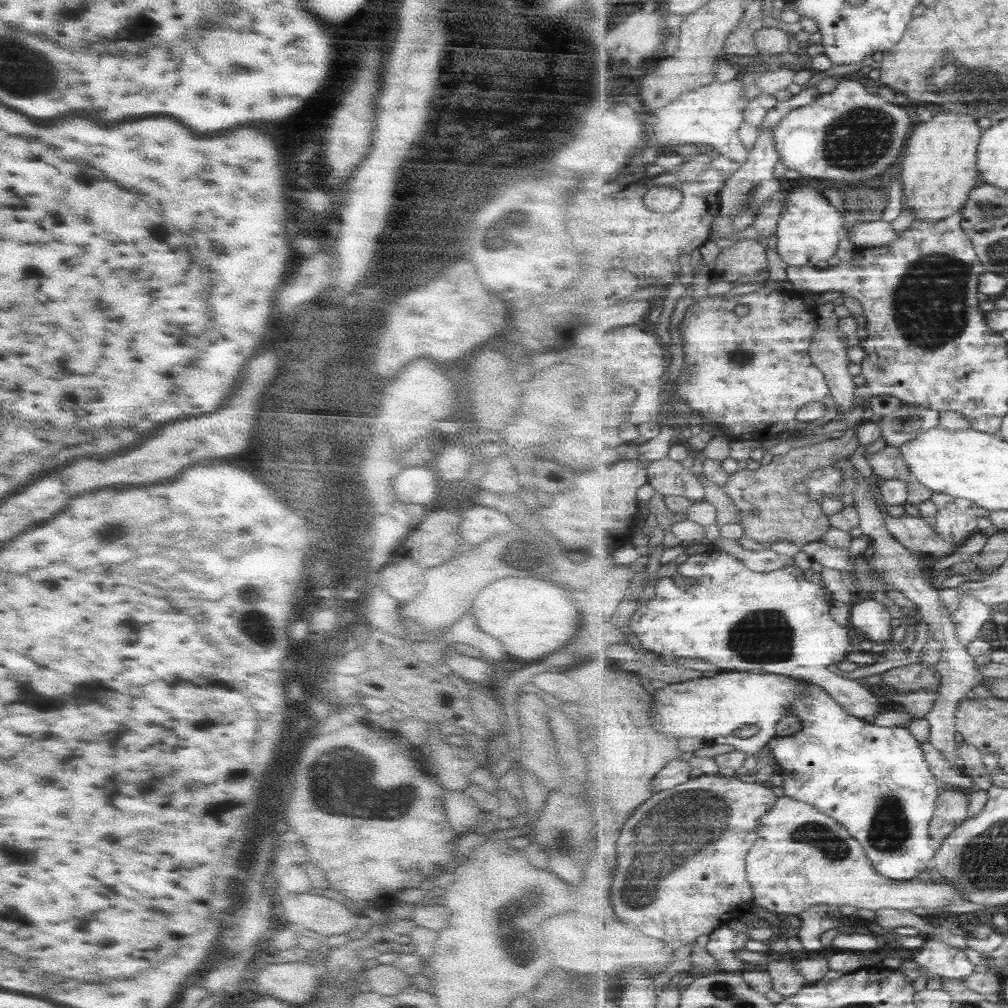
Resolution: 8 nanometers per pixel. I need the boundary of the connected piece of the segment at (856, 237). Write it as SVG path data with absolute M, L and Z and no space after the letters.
M883 219L876 221L860 222L854 225L847 236L858 248L880 248L888 247L903 233L895 232L892 223Z

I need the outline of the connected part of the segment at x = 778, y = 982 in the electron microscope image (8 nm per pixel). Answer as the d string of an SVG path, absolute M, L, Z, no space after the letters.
M779 958L769 963L766 970L773 976L775 990L786 997L797 996L802 988L806 988L806 978L796 968L796 961L793 958Z

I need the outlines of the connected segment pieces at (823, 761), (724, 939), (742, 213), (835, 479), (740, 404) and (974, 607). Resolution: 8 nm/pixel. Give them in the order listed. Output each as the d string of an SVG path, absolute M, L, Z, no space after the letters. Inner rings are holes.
M816 684L808 685L806 695L794 703L793 715L798 716L803 729L795 735L777 736L769 744L773 758L784 766L783 773L791 774L785 781L786 794L816 805L840 821L866 847L870 860L882 875L909 881L933 869L938 848L932 848L931 823L944 787L934 775L924 744L910 727L878 726L852 716L824 687Z
M724 926L710 935L707 949L720 961L721 968L724 968L725 972L742 973L746 970L748 962L738 958L736 952L746 949L745 944L750 939L752 939L750 934Z
M759 128L759 137L754 148L749 152L749 161L729 179L721 193L720 210L712 222L710 239L719 240L728 238L732 232L742 234L757 220L760 209L776 203L776 193L782 190L779 178L776 178L776 164L781 162L780 151L776 147L774 131L772 129Z
M826 466L826 468L816 470L814 474L810 474L804 480L804 485L808 487L807 494L818 503L821 503L826 496L841 498L842 476L842 471L834 466Z
M758 290L728 299L726 295L707 295L700 303L690 306L682 321L685 363L679 381L679 394L687 404L725 429L733 439L764 441L771 436L787 435L801 430L815 429L840 416L828 378L816 368L811 356L814 335L820 329L818 311L808 307L804 294L780 290ZM740 304L752 306L750 318L740 318L736 308ZM810 402L823 402L826 414L812 423L798 420L798 412Z
M967 594L961 600L960 609L953 617L962 643L970 645L974 639L983 636L984 626L993 618L994 610L973 594Z

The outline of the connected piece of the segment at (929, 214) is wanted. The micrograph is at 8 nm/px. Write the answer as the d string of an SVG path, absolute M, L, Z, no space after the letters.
M953 111L940 112L934 120L924 122L914 130L912 138L908 140L910 146L902 163L902 185L906 194L905 203L916 211L916 221L942 222L958 212L963 212L970 196L983 184L981 168L978 166L983 136L984 130L980 128L976 118Z

